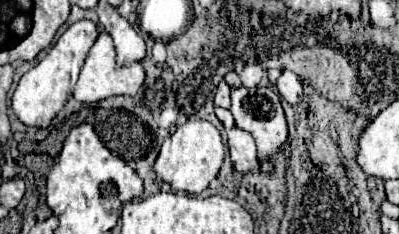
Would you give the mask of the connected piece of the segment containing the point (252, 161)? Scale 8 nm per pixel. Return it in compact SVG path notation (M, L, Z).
M233 128L227 132L229 136L229 156L231 156L231 164L233 170L241 172L241 174L249 174L253 170L257 170L259 162L257 162L257 148L255 148L255 140L249 136L249 132L241 130L241 128Z

